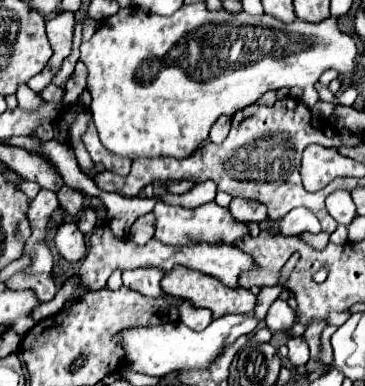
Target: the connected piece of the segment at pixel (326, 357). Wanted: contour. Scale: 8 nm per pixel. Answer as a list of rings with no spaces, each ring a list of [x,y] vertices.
[[[327,326],[320,335],[321,353],[318,355],[318,361],[324,363],[324,365],[330,365],[333,361],[333,350],[330,340],[336,330],[337,327],[335,326]]]

